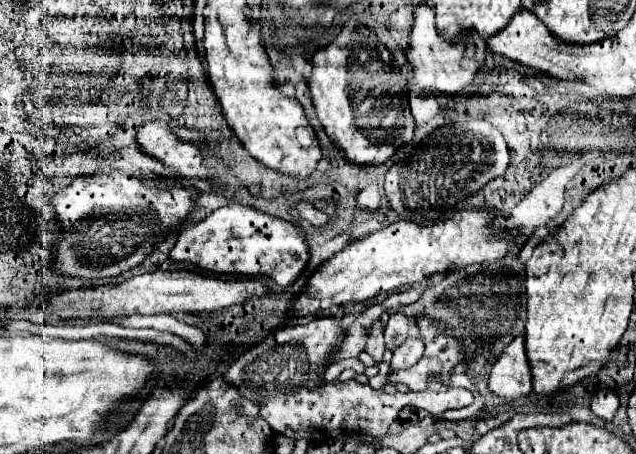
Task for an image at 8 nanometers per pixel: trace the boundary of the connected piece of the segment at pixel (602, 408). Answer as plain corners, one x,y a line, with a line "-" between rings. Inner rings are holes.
600,388
600,390
592,396
592,400
590,400
590,410
592,410
598,418
602,418
602,420
606,420
606,422
610,422
610,420
614,418
618,406
620,406
620,402
618,402
616,392
614,392
614,390
608,390
608,388

